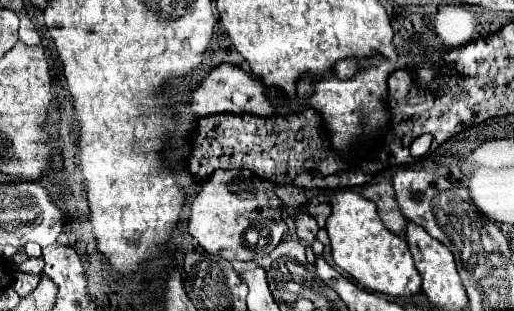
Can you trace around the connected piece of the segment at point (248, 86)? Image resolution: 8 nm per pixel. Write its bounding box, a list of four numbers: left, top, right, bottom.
[190,65,280,117]

